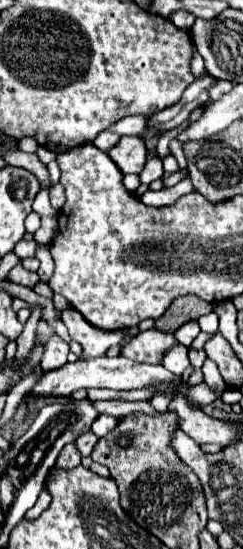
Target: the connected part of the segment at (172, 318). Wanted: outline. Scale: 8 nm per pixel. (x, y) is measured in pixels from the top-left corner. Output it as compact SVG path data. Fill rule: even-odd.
M184 295L168 307L168 311L156 321L156 327L162 331L176 331L180 325L184 325L190 319L198 319L214 309L214 303L204 303L196 295Z

